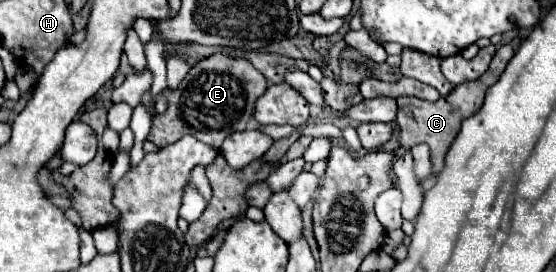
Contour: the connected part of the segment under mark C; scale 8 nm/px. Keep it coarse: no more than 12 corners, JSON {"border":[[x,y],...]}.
{"border":[[502,46],[482,78],[428,102],[398,98],[400,146],[430,146],[432,174],[464,118],[484,104],[486,90],[514,56]]}

